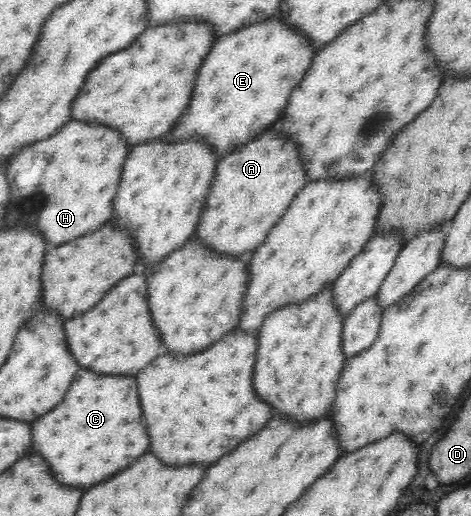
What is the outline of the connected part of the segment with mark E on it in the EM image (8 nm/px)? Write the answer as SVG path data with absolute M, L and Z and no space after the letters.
M276 16L263 23L238 29L231 35L221 36L214 43L215 45L212 44L207 51L201 67L197 69L195 87L185 113L177 117L164 141L176 144L185 140L197 140L211 146L213 154L219 158L221 155L229 155L229 151L235 151L245 143L251 143L265 132L271 123L276 123L287 105L293 87L301 81L305 71L309 69L309 63L315 53L313 46L303 34L276 19Z

